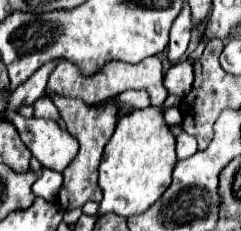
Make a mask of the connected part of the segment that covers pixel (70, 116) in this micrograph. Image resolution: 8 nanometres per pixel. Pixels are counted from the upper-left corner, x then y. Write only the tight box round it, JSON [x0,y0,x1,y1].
[45,89,119,209]

